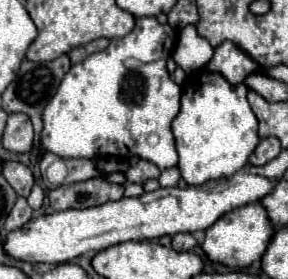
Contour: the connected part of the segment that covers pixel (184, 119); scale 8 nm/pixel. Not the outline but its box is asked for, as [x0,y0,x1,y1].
[172,71,260,185]

